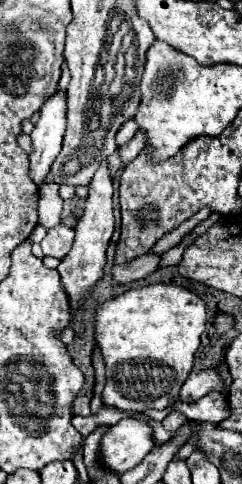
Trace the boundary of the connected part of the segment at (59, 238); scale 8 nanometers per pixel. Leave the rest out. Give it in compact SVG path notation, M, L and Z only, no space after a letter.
M58 224L56 228L52 228L46 238L40 242L42 250L46 256L54 256L54 258L62 258L64 254L70 252L72 248L72 240L74 240L74 230L64 226L64 224Z

